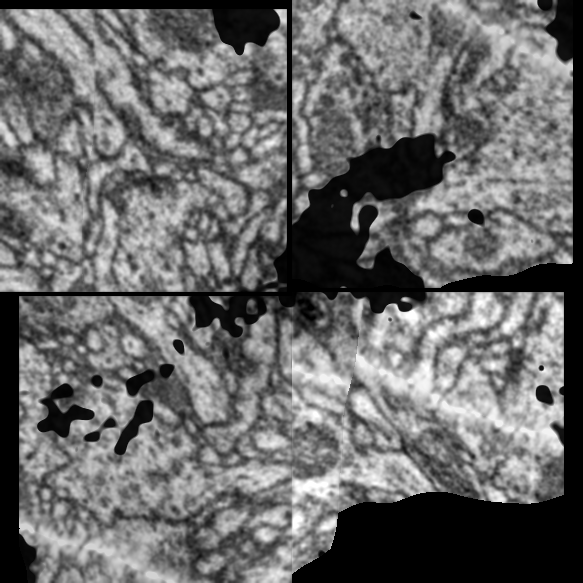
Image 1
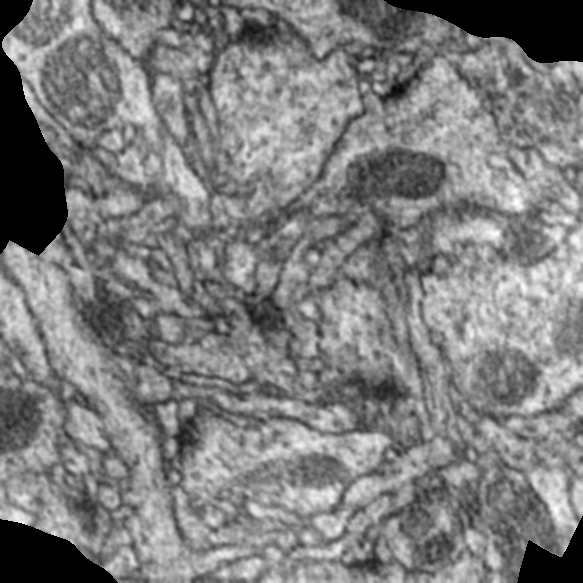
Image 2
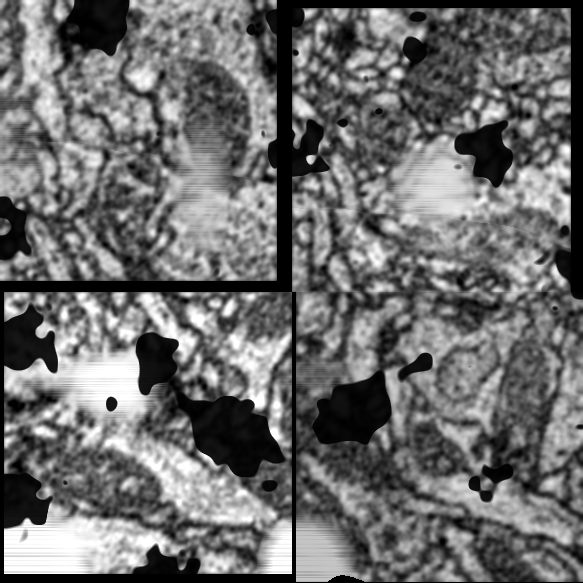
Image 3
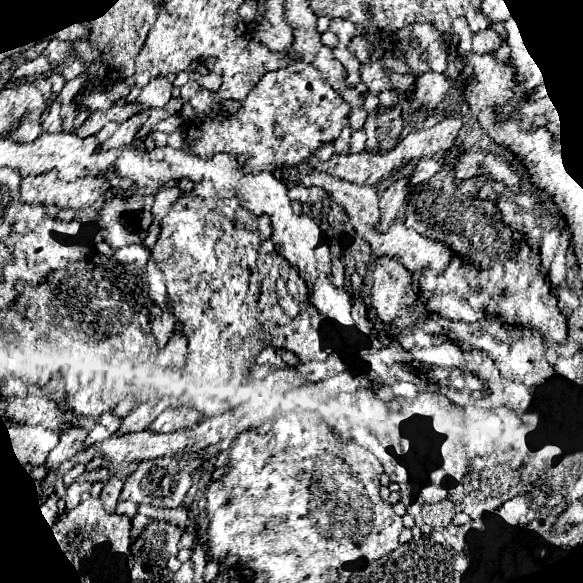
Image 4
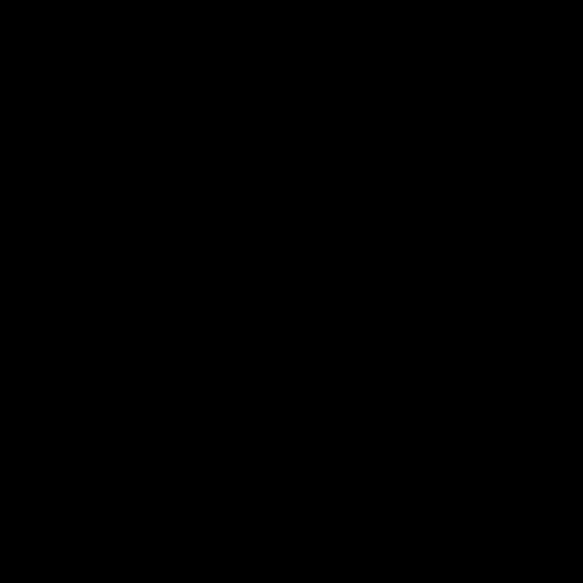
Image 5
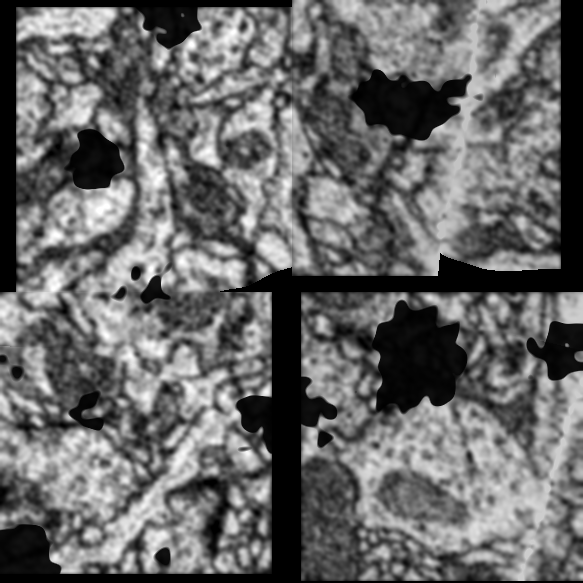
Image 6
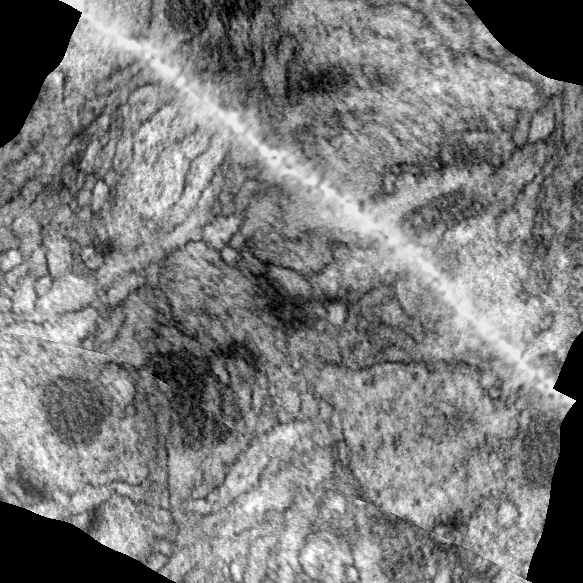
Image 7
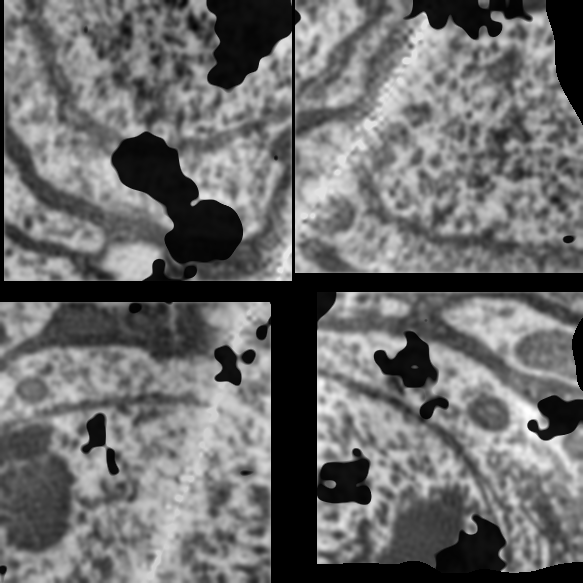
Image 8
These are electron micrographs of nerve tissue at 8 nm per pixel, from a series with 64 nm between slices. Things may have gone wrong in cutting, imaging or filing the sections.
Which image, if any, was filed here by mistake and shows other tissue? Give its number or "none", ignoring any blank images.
8

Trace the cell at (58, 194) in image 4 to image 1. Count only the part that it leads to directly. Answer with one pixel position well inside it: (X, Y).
(168, 92)

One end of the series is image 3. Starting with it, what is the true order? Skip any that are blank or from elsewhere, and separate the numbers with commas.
3, 4, 6, 7, 1, 2

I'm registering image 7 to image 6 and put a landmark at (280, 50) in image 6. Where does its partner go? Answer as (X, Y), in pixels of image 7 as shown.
(132, 98)

